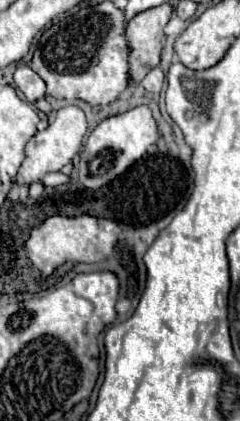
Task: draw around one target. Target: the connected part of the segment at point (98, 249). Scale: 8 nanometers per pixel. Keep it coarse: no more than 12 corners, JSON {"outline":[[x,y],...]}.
{"outline":[[93,215],[47,217],[25,251],[49,277],[65,261],[111,255],[119,225]]}

